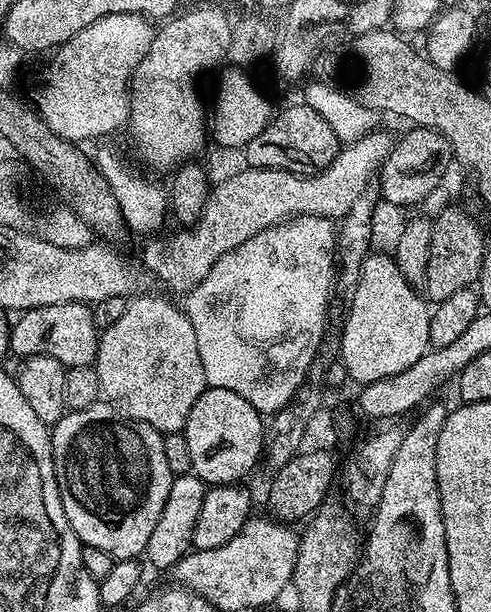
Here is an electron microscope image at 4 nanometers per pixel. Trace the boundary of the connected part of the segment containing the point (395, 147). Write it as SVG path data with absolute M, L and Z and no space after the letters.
M413 126L401 139L392 144L390 153L378 168L379 198L396 207L412 207L423 204L435 187L441 186L444 166L450 163L450 148L442 132L432 127Z

